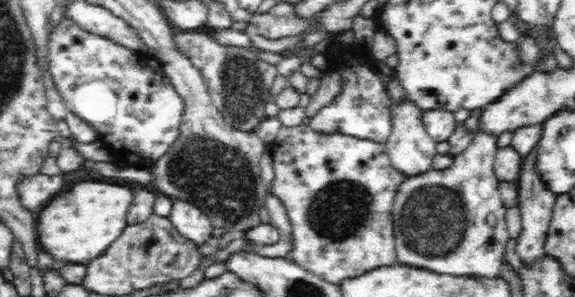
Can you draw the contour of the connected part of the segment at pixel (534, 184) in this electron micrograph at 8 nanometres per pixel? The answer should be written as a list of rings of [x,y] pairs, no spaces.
[[[536,143],[521,162],[521,169],[519,172],[518,185],[518,207],[520,209],[522,219],[522,232],[516,241],[515,252],[522,262],[532,263],[536,259],[544,256],[544,239],[549,225],[551,214],[553,213],[553,206],[557,194],[548,187],[548,183],[542,179],[540,171],[538,171],[538,146]]]

